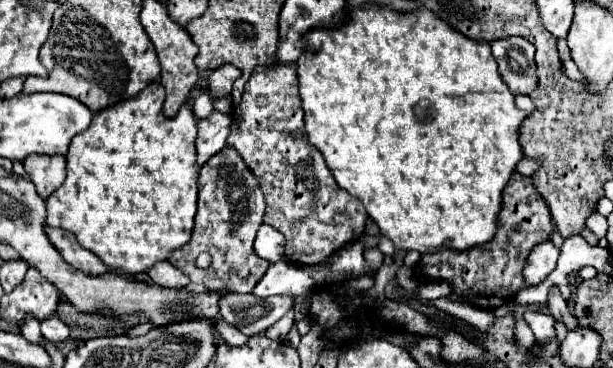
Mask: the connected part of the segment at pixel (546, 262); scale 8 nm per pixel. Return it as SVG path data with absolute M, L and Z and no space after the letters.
M550 240L534 246L530 256L526 258L526 266L524 266L524 274L522 274L526 278L526 286L542 284L546 280L546 276L554 270L558 254L560 254L560 250Z

